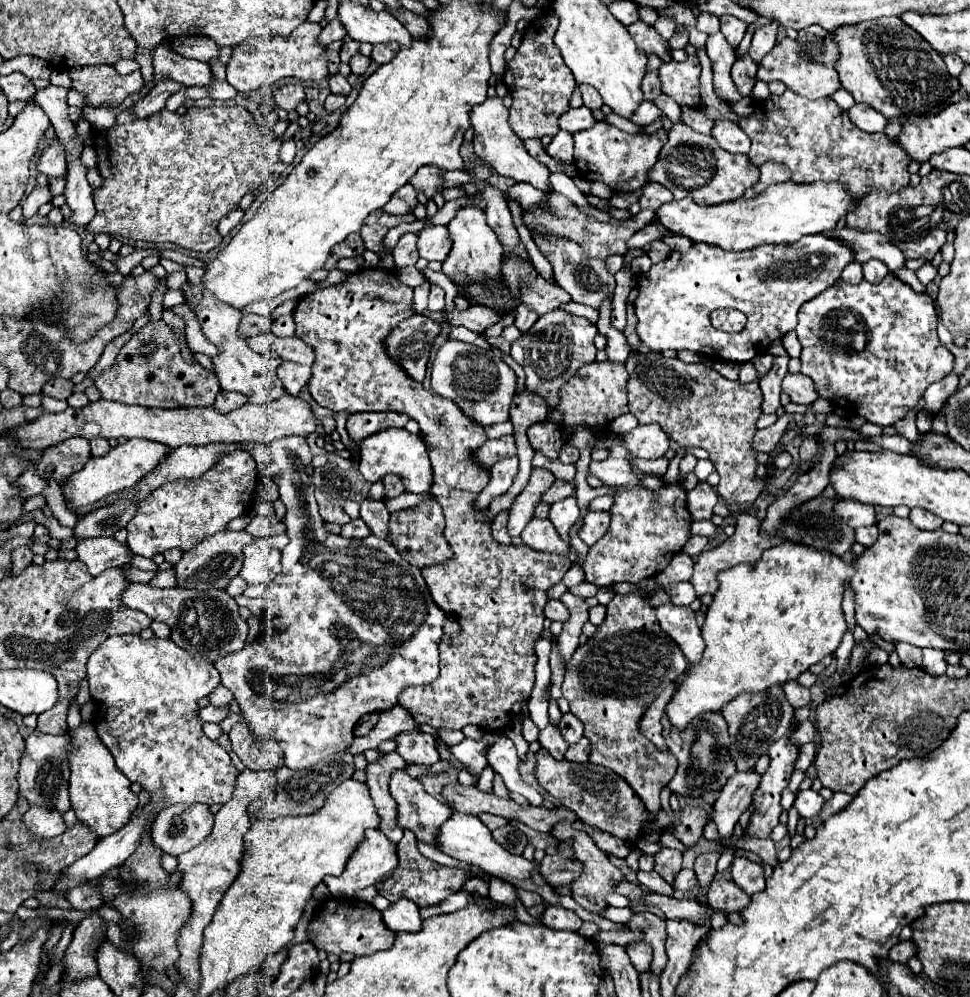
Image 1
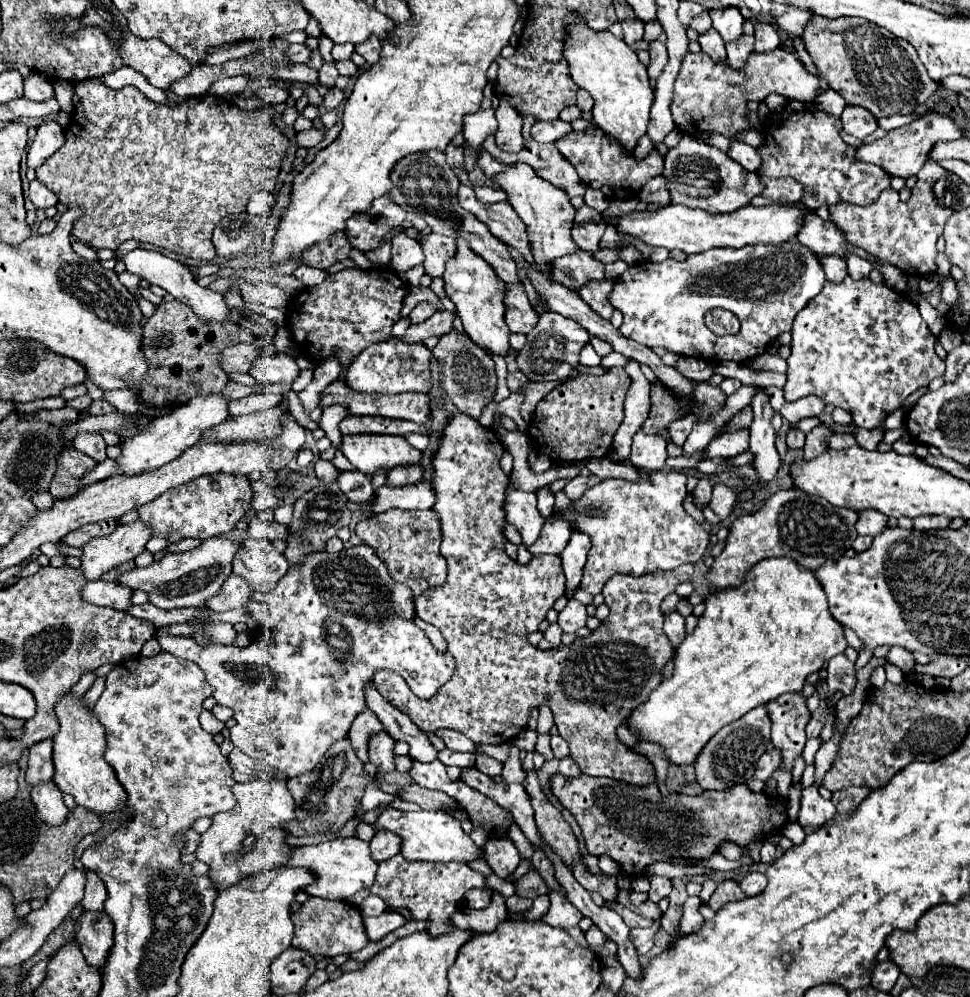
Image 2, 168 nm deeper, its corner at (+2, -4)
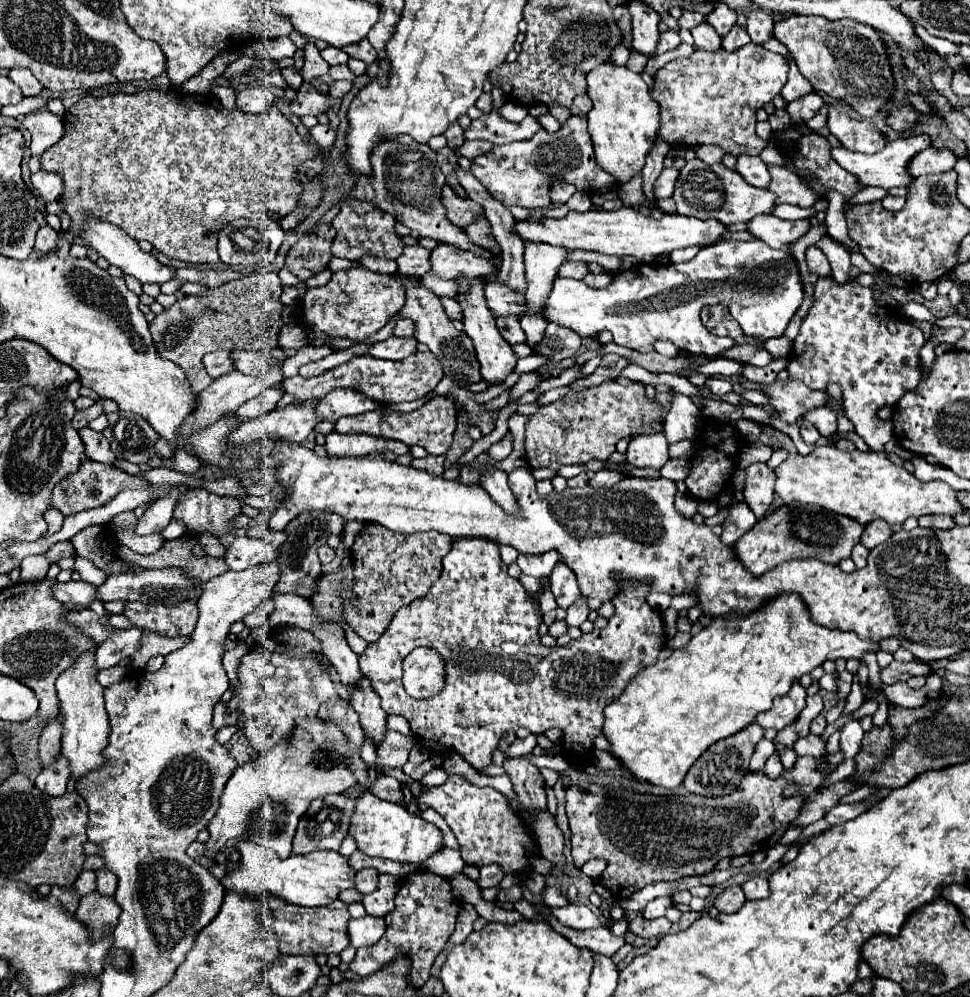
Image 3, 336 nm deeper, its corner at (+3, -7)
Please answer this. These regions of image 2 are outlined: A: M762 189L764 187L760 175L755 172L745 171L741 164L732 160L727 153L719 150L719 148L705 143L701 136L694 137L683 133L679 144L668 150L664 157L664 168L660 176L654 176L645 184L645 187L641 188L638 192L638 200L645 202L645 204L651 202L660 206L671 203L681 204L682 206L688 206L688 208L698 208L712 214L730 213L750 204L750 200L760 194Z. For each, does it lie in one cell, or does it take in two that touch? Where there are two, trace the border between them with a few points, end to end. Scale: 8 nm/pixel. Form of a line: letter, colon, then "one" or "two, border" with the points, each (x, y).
A: two, border (660, 174), (665, 181), (672, 202)

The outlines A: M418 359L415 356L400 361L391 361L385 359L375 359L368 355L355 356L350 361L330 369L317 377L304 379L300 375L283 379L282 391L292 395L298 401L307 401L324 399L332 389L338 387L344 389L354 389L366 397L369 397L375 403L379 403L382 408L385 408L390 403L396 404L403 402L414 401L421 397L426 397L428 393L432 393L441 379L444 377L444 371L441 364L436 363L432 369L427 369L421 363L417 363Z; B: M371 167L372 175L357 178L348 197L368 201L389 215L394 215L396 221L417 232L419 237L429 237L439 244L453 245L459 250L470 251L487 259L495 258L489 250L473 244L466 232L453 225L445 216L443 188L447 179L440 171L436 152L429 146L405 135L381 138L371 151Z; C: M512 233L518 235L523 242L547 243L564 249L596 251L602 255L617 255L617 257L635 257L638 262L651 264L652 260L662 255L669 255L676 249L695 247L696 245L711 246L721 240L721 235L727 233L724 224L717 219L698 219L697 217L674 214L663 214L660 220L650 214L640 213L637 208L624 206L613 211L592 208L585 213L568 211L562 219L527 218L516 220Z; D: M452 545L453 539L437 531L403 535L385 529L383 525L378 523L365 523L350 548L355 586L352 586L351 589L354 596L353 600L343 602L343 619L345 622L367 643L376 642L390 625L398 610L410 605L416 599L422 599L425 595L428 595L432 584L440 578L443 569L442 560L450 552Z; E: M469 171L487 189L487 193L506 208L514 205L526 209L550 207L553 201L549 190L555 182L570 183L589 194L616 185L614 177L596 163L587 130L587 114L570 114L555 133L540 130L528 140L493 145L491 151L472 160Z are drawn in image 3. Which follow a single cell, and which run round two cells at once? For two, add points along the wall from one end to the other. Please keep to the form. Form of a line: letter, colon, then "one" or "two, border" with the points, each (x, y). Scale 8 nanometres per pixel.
A: one
B: one
C: one
D: one
E: one

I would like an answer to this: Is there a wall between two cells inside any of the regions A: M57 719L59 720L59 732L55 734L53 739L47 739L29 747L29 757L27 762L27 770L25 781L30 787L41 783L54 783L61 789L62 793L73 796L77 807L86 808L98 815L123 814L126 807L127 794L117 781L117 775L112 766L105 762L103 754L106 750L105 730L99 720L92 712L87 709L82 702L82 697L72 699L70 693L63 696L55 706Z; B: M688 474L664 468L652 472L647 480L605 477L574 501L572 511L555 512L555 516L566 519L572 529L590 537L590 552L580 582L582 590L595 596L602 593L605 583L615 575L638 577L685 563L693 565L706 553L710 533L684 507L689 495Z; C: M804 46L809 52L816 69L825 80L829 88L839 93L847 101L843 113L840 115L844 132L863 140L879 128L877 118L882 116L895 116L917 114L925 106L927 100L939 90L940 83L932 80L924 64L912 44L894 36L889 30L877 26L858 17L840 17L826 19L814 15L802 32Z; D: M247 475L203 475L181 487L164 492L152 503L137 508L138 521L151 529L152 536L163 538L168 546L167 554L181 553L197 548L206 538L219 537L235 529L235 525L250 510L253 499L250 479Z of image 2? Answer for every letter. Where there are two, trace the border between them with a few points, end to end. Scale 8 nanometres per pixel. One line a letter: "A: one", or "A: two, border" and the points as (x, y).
A: two, border (52, 739), (52, 761), (53, 782)
B: one
C: two, border (848, 105), (854, 104), (866, 107), (876, 118)
D: two, border (200, 541), (197, 538), (183, 538), (168, 544)

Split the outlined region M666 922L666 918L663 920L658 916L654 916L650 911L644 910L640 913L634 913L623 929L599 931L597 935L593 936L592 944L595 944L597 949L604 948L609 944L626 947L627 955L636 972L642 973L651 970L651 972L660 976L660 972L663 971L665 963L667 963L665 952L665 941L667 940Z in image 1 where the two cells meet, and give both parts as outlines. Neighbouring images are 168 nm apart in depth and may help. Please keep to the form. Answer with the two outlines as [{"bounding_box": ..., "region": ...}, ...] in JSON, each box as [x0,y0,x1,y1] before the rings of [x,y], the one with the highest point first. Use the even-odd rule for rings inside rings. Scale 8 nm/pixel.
[{"bounding_box":[592,910,667,976],"region":[[[644,910],[640,913],[634,913],[623,929],[599,931],[597,935],[593,936],[592,944],[595,944],[597,949],[601,949],[609,944],[626,947],[631,942],[646,942],[646,944],[652,946],[650,970],[660,976],[660,972],[663,971],[665,963],[667,963],[665,952],[666,922],[666,918],[663,920],[654,916],[650,911]]]},{"bounding_box":[626,941,652,973],"region":[[[642,941],[631,942],[631,944],[627,944],[626,952],[636,972],[642,973],[650,970],[652,962],[651,945]]]}]

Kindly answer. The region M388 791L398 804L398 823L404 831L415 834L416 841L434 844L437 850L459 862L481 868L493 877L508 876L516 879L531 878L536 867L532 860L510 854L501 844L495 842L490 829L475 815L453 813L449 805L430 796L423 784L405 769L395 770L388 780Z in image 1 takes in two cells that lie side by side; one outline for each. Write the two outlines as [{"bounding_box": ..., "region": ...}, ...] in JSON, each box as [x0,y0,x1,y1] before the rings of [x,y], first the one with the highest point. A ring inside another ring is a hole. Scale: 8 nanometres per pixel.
[{"bounding_box":[388,769,453,844],"region":[[[405,769],[392,772],[390,780],[388,780],[388,791],[398,804],[399,827],[404,828],[404,831],[415,834],[416,841],[433,844],[436,829],[440,824],[443,824],[443,821],[448,819],[448,816],[453,814],[449,805],[430,796],[430,793],[425,791],[423,784],[407,774]]]},{"bounding_box":[433,813,536,879],"region":[[[453,813],[443,824],[438,826],[433,837],[433,844],[451,858],[481,868],[484,873],[493,877],[508,876],[516,879],[531,878],[531,872],[536,867],[532,860],[510,854],[501,844],[495,842],[490,829],[475,815]]]}]

